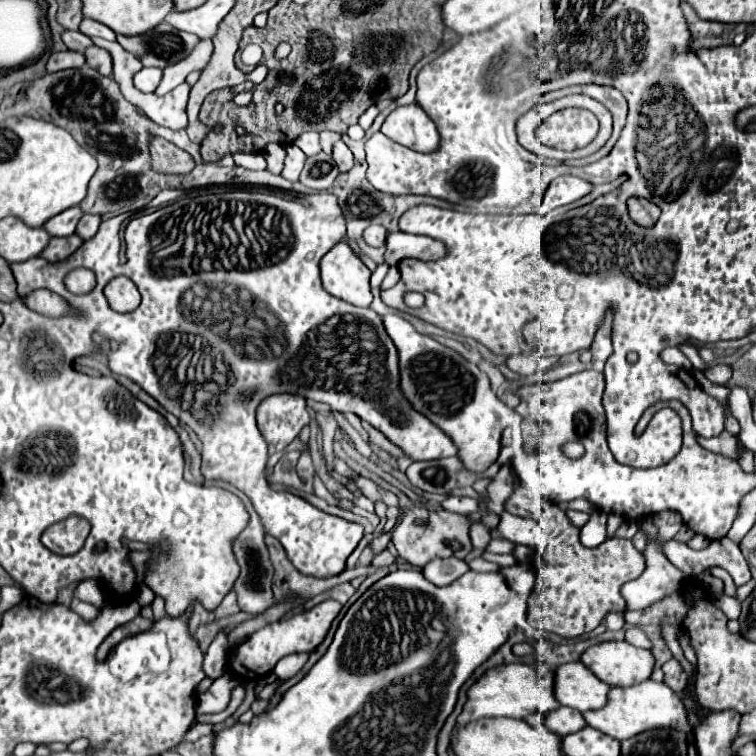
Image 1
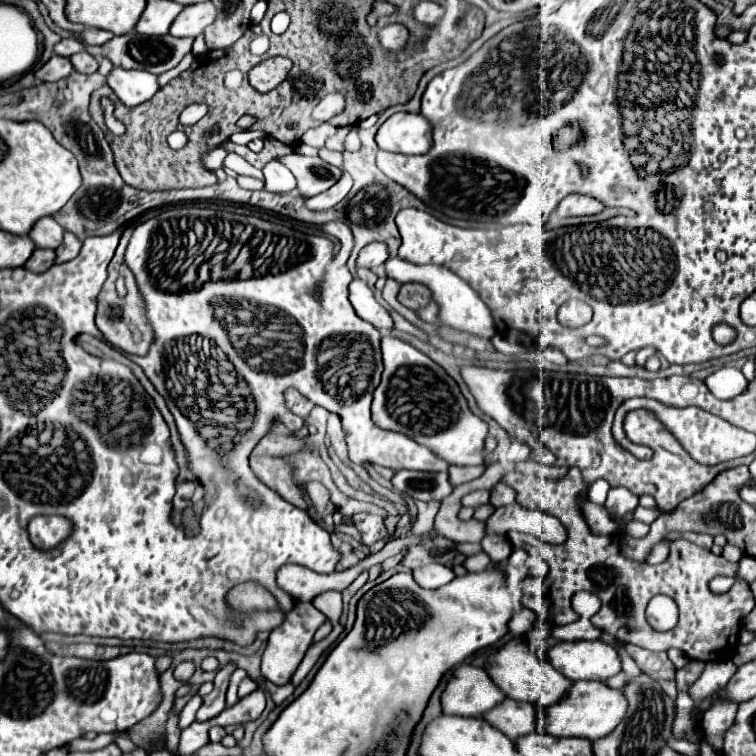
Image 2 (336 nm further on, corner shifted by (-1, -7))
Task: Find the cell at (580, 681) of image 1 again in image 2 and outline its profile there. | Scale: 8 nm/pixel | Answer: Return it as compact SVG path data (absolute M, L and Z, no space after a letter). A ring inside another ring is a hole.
M519 636L511 642L507 642L497 654L489 656L485 664L485 670L491 674L495 684L503 688L503 692L519 702L533 702L541 706L553 706L565 698L565 694L571 688L571 680L567 680L561 672L557 672L547 660L539 660L537 654L529 652L525 646L525 640Z

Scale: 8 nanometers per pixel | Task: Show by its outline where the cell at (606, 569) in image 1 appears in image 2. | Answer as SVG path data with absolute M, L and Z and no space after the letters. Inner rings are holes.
M575 466L567 468L565 478L559 480L539 480L521 472L509 472L507 478L515 480L511 486L519 490L517 502L521 506L543 510L559 518L567 528L567 540L563 544L541 544L537 550L539 556L549 564L549 618L553 624L561 626L579 620L579 614L575 614L571 608L571 598L579 590L587 590L601 600L601 610L591 616L591 622L617 636L621 642L631 642L653 652L679 648L687 658L703 662L733 658L733 650L737 650L739 644L741 622L753 610L755 598L745 582L735 582L725 594L713 594L709 590L709 582L717 576L735 576L737 564L731 564L723 556L715 556L711 550L699 548L683 538L677 540L677 548L673 548L671 556L659 566L627 560L621 554L619 540L615 536L595 536L583 520L577 506L583 490L583 478ZM657 594L675 598L679 606L679 622L673 630L653 630L645 618L647 602Z

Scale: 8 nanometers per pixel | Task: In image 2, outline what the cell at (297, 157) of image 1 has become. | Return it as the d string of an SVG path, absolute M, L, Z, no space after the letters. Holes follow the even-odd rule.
M271 160L263 166L263 176L265 176L265 184L269 192L277 192L277 194L285 194L295 190L295 178L293 174L279 164L277 160Z

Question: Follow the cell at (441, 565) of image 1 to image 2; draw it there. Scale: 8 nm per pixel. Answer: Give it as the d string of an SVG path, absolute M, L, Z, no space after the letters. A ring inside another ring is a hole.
M429 564L413 570L413 578L421 588L441 588L455 578L455 572L443 564Z

